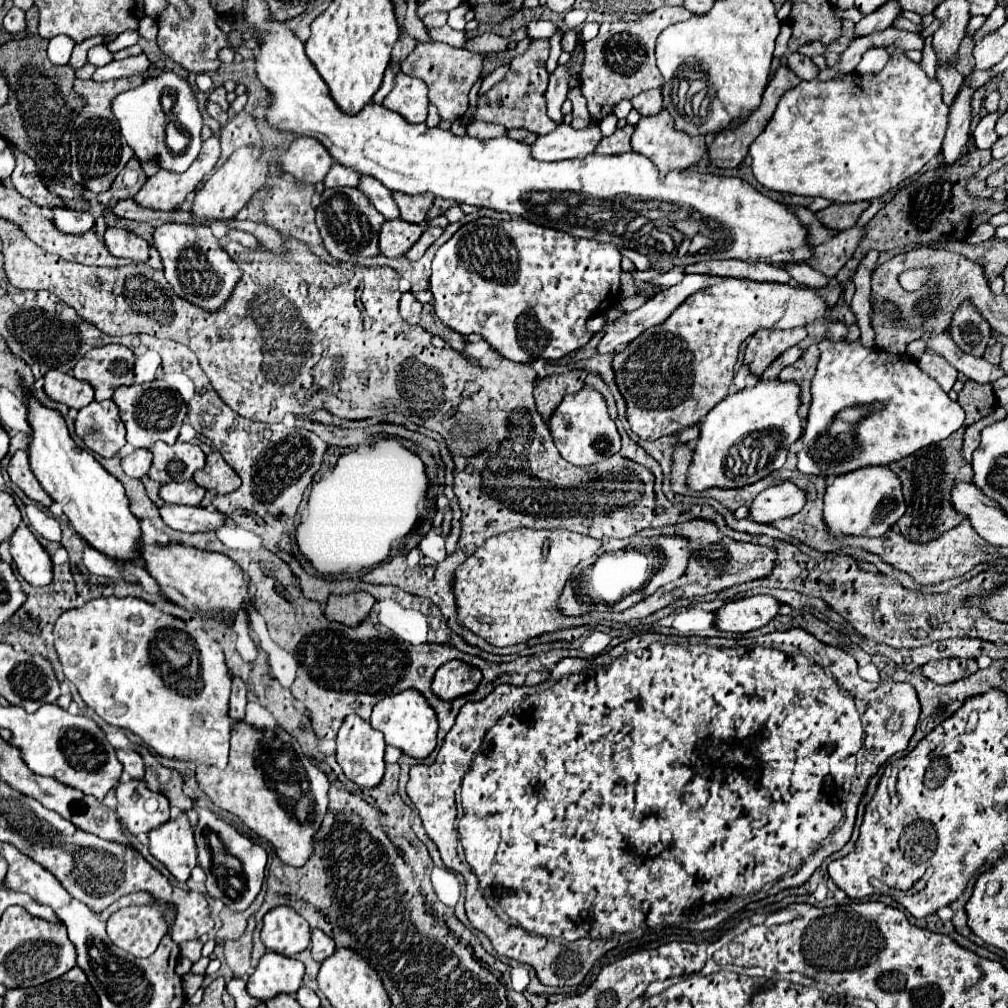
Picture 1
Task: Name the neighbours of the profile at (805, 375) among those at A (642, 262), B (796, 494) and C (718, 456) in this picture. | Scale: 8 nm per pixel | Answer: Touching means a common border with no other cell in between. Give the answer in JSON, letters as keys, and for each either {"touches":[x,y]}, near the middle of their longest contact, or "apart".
{"A":"apart","B":"apart","C":{"touches":[793,382]}}

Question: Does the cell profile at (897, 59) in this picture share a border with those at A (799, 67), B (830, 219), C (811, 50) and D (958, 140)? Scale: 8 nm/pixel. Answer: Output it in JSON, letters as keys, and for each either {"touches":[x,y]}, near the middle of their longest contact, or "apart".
{"A":{"touches":[808,80]},"B":{"touches":[850,202]},"C":"apart","D":{"touches":[946,129]}}

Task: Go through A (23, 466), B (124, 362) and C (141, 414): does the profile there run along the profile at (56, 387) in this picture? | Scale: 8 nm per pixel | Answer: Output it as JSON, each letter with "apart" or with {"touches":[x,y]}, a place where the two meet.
{"A":"apart","B":{"touches":[85,382]},"C":"apart"}

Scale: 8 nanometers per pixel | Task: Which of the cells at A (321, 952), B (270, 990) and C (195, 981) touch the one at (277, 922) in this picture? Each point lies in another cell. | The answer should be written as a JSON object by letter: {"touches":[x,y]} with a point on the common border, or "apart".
{"A":{"touches":[310,937]},"B":{"touches":[281,954]},"C":"apart"}

